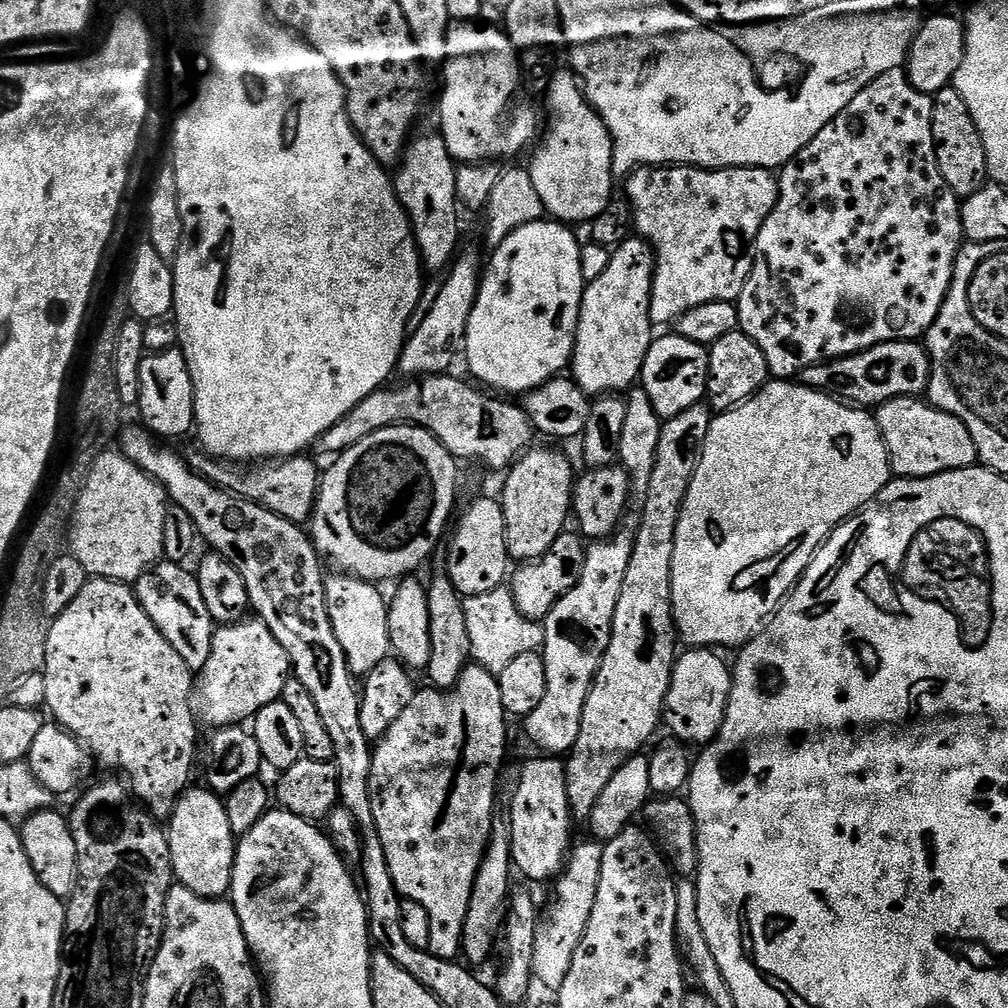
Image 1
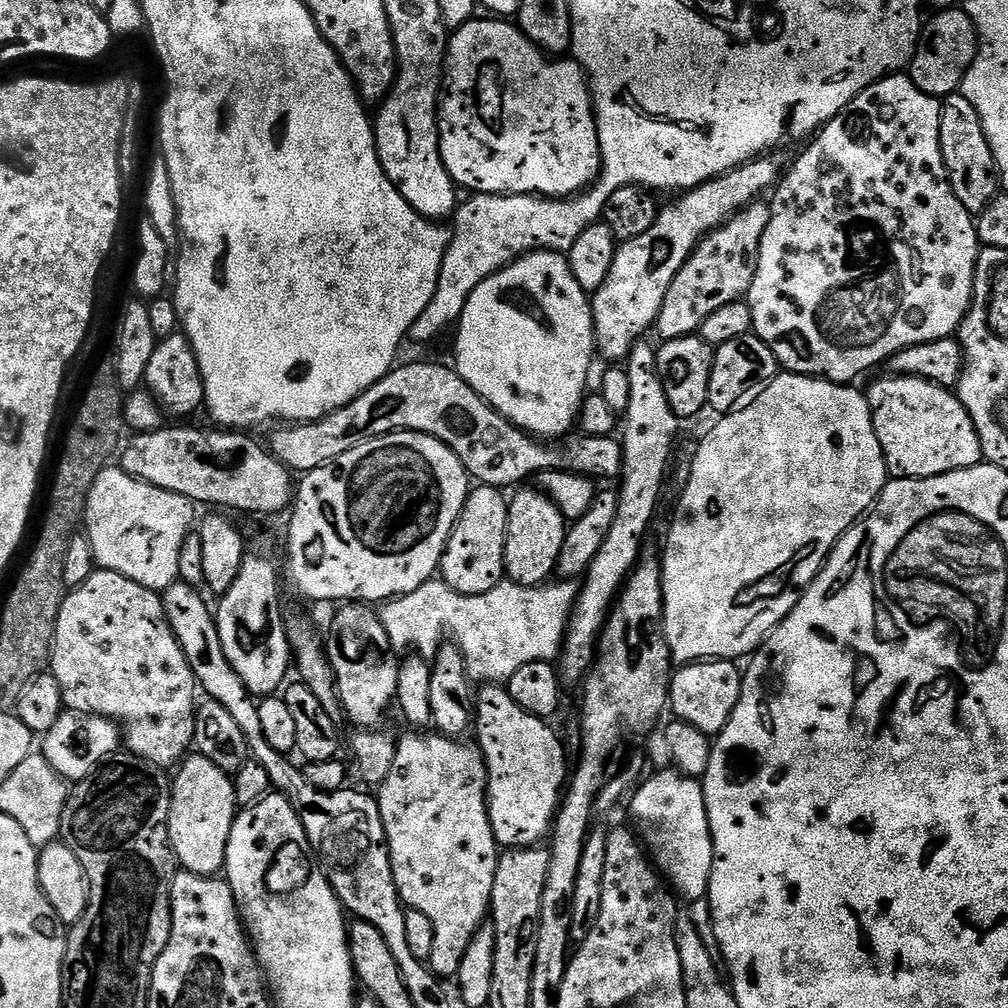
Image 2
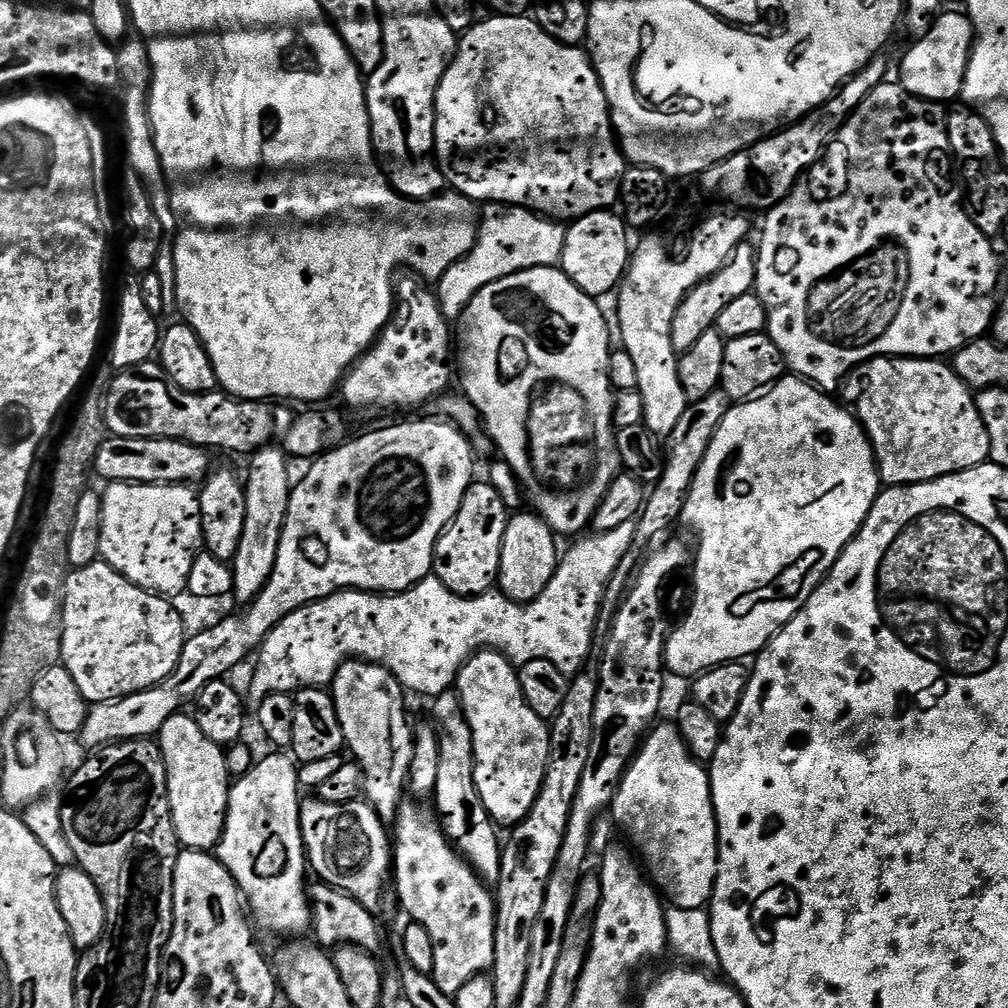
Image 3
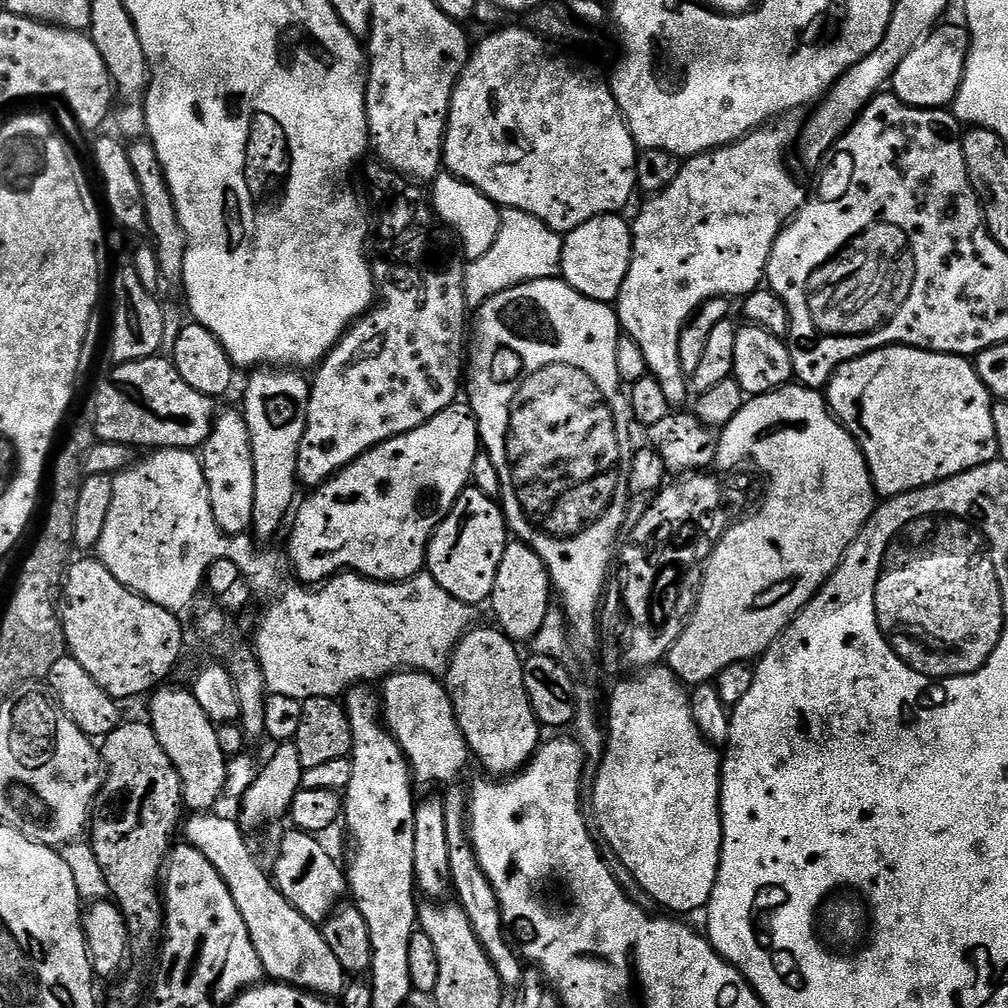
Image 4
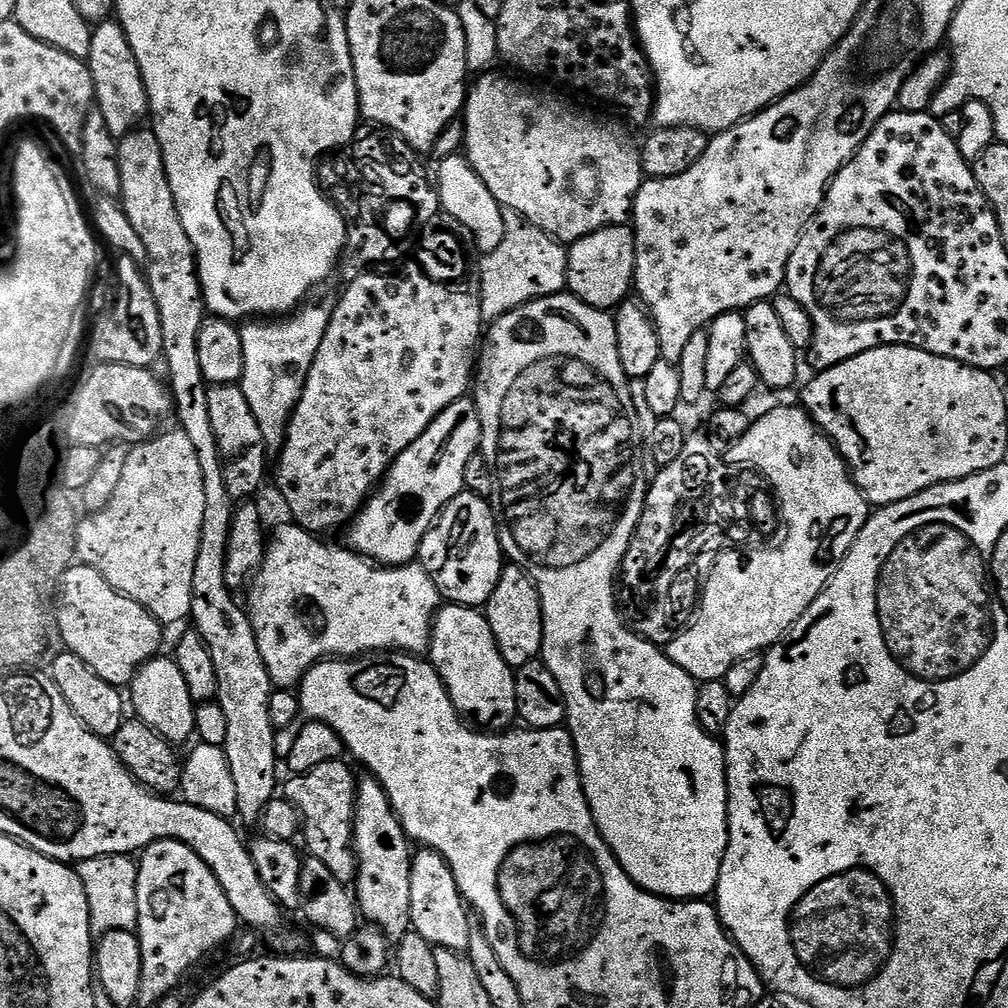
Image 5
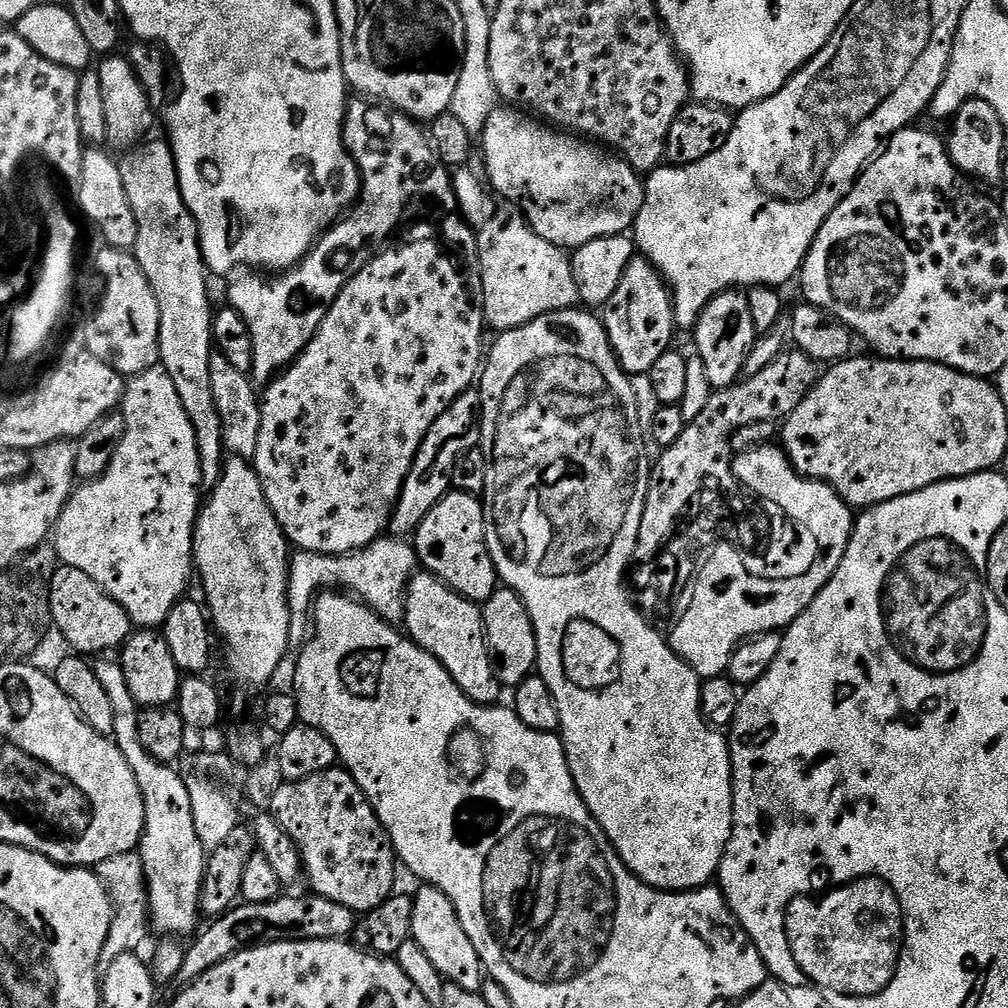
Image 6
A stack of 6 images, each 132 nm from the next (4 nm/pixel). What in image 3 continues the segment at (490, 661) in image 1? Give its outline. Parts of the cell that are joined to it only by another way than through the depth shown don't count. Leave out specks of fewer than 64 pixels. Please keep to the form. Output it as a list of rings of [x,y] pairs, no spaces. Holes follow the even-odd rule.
[[[631,520],[630,522],[622,522],[622,526],[617,526],[615,530],[588,534],[580,538],[585,538],[585,540],[577,539],[575,541],[577,544],[568,553],[565,551],[561,555],[560,563],[556,565],[554,578],[550,578],[546,590],[542,590],[542,594],[538,598],[531,600],[529,604],[518,604],[499,590],[484,592],[480,596],[459,596],[449,590],[435,574],[430,574],[426,579],[418,581],[413,588],[407,588],[404,592],[397,592],[395,594],[377,594],[374,592],[349,590],[347,592],[336,592],[333,596],[328,596],[324,600],[315,600],[314,603],[302,606],[298,610],[294,610],[286,618],[282,618],[282,622],[278,626],[274,626],[274,630],[270,630],[270,634],[264,639],[264,643],[260,645],[258,655],[255,657],[255,660],[257,660],[256,669],[252,672],[252,685],[249,686],[248,692],[246,688],[247,703],[252,706],[258,706],[266,697],[273,696],[276,692],[295,694],[302,688],[327,689],[331,685],[332,679],[336,677],[337,670],[347,660],[367,660],[370,664],[382,666],[386,670],[390,670],[390,674],[394,674],[394,678],[404,687],[405,693],[412,694],[412,692],[417,692],[420,696],[428,696],[427,698],[435,698],[449,691],[455,685],[456,675],[460,673],[462,666],[471,656],[476,655],[481,650],[501,652],[506,659],[512,661],[517,666],[526,662],[534,662],[535,660],[545,660],[554,666],[558,666],[558,670],[562,670],[564,676],[569,678],[575,677],[587,665],[584,663],[587,662],[588,655],[592,652],[592,639],[597,639],[598,636],[596,619],[600,616],[600,607],[604,601],[606,586],[610,582],[614,570],[618,570],[622,558],[626,558],[626,550],[630,550],[630,546],[634,542],[635,533],[636,520]]]

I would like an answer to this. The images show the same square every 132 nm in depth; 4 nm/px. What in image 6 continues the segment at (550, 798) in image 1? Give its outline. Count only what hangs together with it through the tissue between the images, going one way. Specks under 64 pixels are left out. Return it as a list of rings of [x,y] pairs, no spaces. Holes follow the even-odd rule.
[[[420,570],[417,571],[415,576],[413,576],[412,581],[408,583],[408,601],[404,607],[403,623],[405,625],[408,624],[408,628],[406,627],[406,632],[410,639],[412,639],[413,642],[418,645],[418,647],[425,648],[425,650],[428,651],[431,656],[438,658],[438,662],[442,662],[442,666],[454,678],[456,685],[461,688],[475,704],[487,704],[492,706],[495,705],[497,701],[499,701],[496,699],[499,698],[500,692],[502,693],[502,685],[496,676],[495,668],[492,667],[492,656],[488,652],[488,635],[486,635],[484,632],[484,614],[481,605],[477,603],[477,601],[467,600],[465,596],[459,596],[457,592],[449,586],[449,584],[444,584],[440,579],[437,578],[437,576],[432,575],[430,572]]]

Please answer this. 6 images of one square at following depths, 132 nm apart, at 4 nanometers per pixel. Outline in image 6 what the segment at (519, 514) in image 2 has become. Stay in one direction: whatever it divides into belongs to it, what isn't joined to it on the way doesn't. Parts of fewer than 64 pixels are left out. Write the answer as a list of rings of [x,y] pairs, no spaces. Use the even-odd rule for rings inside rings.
[[[497,587],[489,600],[483,601],[484,632],[488,635],[488,652],[492,656],[492,667],[505,689],[515,689],[528,676],[533,675],[538,658],[538,642],[534,622],[522,598],[512,588]]]

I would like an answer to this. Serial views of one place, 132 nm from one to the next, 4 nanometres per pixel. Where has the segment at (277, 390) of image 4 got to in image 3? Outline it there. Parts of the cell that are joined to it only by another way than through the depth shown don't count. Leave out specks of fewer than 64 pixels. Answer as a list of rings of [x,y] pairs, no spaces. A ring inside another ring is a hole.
[[[269,446],[250,457],[244,493],[246,494],[246,527],[242,530],[242,542],[238,542],[236,557],[231,560],[235,598],[247,606],[266,586],[278,558],[278,546],[282,542],[282,530],[286,522],[288,500],[294,487],[293,477],[288,477],[289,457],[279,447]]]

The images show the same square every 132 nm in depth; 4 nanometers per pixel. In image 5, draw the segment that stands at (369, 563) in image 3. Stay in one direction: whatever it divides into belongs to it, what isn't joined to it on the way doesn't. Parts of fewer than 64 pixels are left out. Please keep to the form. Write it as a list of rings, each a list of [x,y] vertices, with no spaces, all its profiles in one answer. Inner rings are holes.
[[[472,398],[456,400],[442,410],[394,461],[384,479],[350,521],[347,547],[389,568],[411,564],[420,555],[422,538],[436,517],[459,492],[465,491],[466,462],[480,448],[480,415]]]

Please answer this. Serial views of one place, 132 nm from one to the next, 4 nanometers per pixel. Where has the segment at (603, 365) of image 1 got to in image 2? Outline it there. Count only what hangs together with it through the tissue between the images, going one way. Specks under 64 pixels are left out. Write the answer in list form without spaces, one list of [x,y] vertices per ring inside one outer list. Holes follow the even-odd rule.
[[[784,150],[769,151],[697,188],[687,189],[677,195],[680,197],[669,208],[659,209],[654,226],[646,234],[638,234],[638,238],[625,240],[617,247],[606,282],[590,296],[596,351],[601,357],[604,355],[608,362],[627,361],[632,347],[641,343],[640,335],[655,325],[670,282],[674,282],[678,270],[692,257],[696,245],[743,208],[757,203],[763,192],[775,189],[790,164],[790,156],[780,151]]]

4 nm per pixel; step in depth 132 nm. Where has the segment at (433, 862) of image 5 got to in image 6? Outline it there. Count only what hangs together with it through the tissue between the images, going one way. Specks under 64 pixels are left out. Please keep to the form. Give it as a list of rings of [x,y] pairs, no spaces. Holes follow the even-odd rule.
[[[424,884],[414,892],[412,905],[412,939],[418,942],[418,946],[422,946],[422,950],[426,950],[426,958],[434,962],[434,970],[438,970],[438,974],[442,974],[449,984],[457,984],[471,992],[480,992],[486,979],[484,965],[480,962],[478,950],[474,950],[474,942],[470,942],[466,930],[462,930],[454,902],[446,898],[442,890],[432,884]]]

